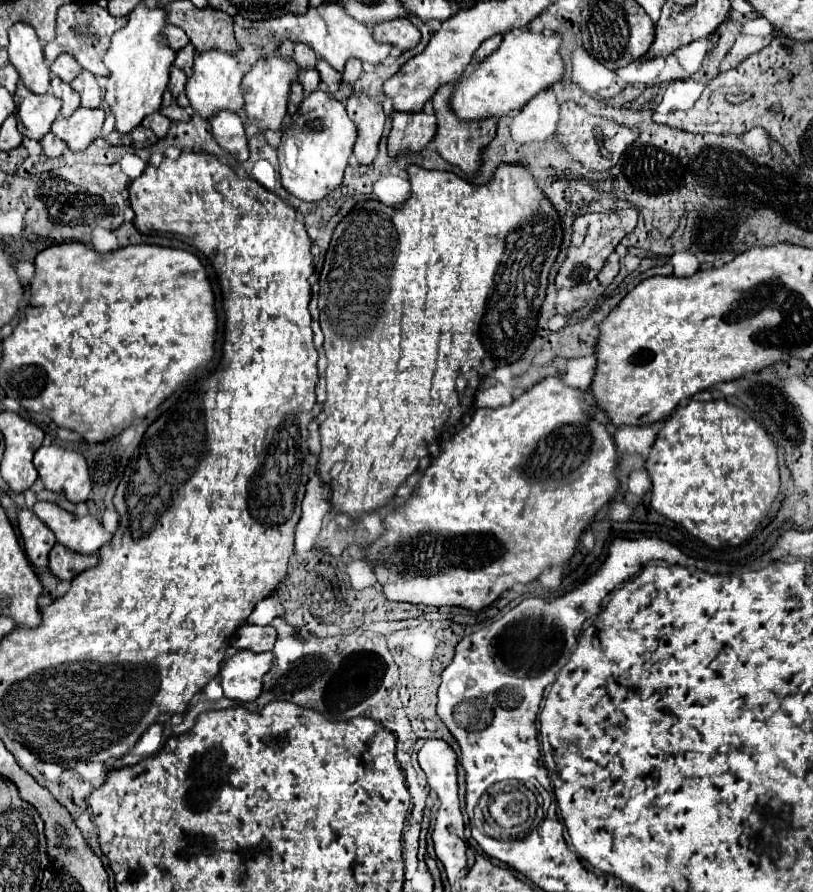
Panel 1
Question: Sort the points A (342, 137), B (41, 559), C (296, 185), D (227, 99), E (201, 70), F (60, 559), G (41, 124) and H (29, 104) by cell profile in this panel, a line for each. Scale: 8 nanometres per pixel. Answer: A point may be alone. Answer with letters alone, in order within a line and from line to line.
A C
B
D E
F
G H

